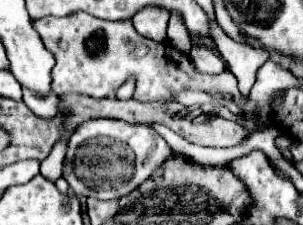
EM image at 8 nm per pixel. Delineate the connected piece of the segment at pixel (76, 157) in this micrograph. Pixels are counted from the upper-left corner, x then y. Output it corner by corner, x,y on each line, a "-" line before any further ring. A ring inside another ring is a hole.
87,119
87,123
81,123
75,133
71,135
65,165
63,165
63,177
67,179
71,191
75,195
85,195
85,197
97,197
97,199
119,199
127,193
131,193
135,187
139,187
169,155
171,147
165,143
165,139
151,127
151,125
141,125
141,123
127,123
127,121
117,121
117,119
-
99,139
103,139
103,147
99,147
-
113,145
125,145
133,157
131,163
111,163
115,167
87,167
87,157
95,159
99,165
99,157
109,159
109,153

